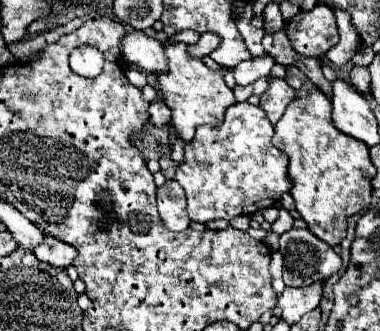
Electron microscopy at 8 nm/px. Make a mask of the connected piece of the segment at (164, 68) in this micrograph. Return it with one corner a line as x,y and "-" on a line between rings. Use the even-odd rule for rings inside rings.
132,30
122,40
122,56
128,60
130,66
136,66
142,72
152,74
166,74
168,72
168,60
164,54
164,46
144,36
144,32

